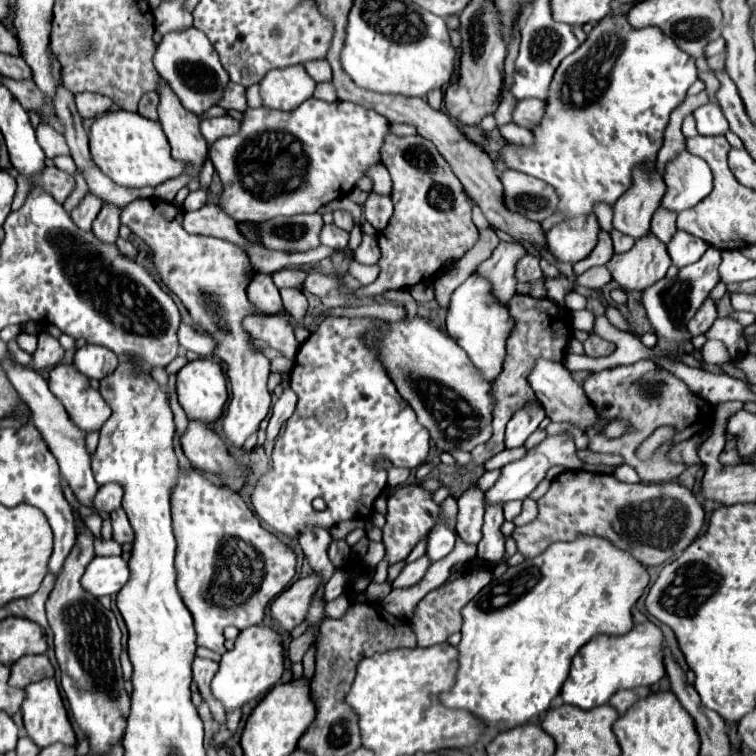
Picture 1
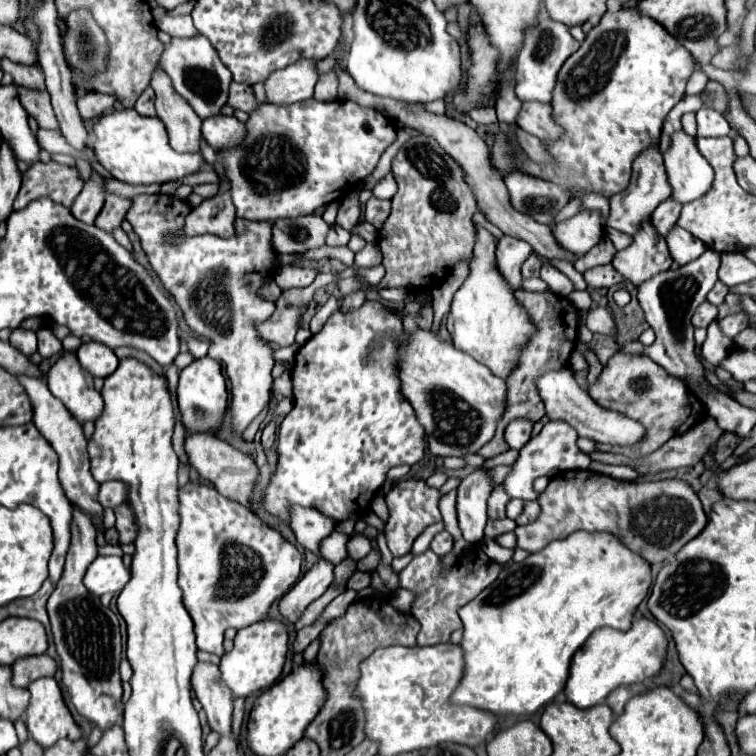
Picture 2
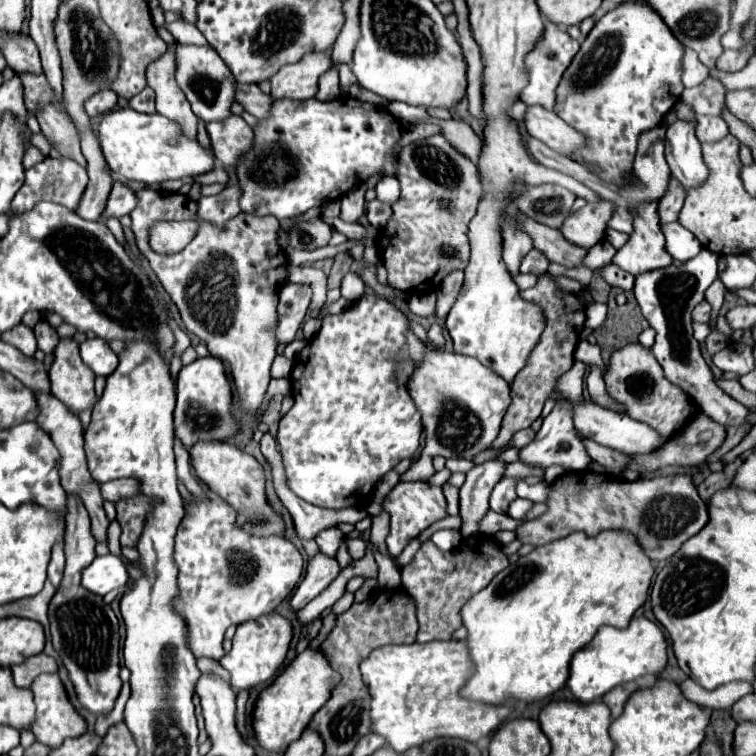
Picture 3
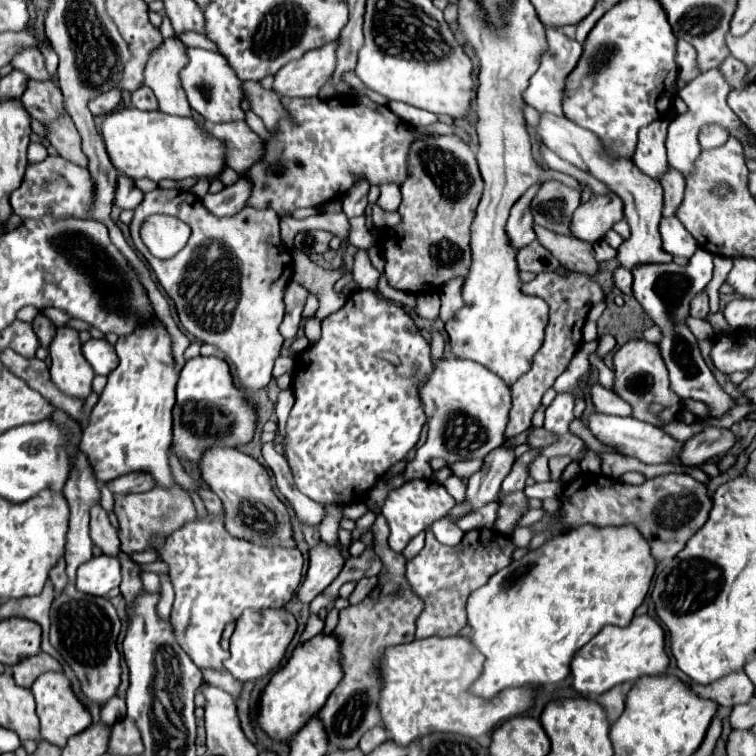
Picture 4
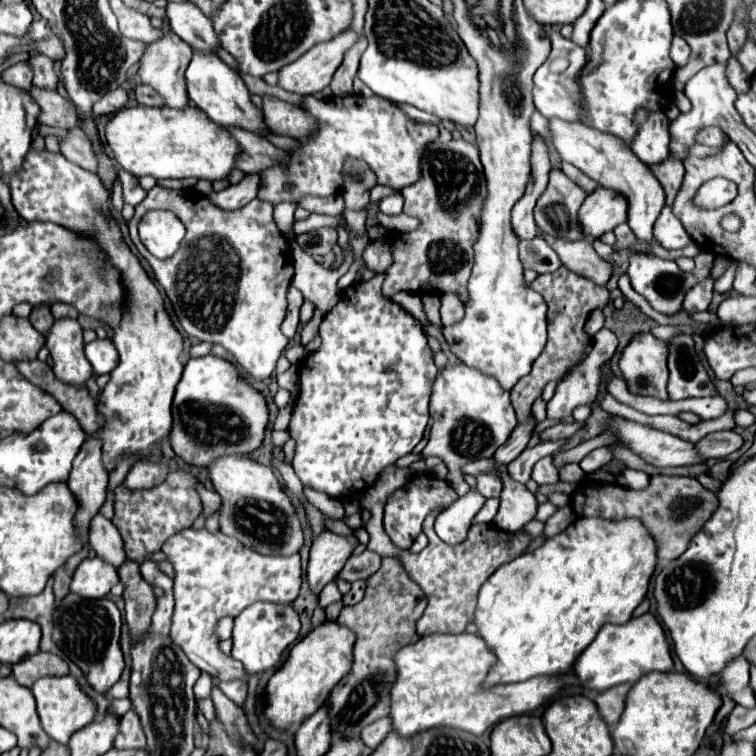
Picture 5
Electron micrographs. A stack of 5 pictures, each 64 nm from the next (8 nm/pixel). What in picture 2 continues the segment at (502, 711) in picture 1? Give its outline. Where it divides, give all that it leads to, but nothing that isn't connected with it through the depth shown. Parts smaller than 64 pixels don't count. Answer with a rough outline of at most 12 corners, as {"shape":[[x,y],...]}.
{"shape":[[574,532],[460,608],[450,696],[528,716],[596,628],[628,630],[650,566]]}

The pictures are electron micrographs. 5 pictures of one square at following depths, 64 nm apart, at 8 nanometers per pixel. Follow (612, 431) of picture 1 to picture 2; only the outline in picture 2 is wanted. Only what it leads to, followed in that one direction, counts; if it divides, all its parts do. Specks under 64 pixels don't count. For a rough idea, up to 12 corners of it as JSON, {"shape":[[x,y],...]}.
{"shape":[[570,368],[536,388],[550,420],[602,444],[636,444],[644,426],[602,410]]}

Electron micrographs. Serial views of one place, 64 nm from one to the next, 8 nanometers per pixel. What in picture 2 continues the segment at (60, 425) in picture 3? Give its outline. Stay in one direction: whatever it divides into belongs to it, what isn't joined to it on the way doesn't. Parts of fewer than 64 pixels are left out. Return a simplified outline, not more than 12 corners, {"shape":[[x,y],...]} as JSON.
{"shape":[[16,376],[28,392],[34,426],[60,458],[70,502],[94,514],[100,484],[90,474],[82,424],[44,380]]}

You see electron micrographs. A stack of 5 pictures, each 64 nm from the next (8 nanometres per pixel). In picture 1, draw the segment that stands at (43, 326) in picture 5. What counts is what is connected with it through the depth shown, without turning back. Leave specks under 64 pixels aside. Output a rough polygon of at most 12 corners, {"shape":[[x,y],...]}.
{"shape":[[48,332],[38,334],[34,370],[50,370],[64,358],[64,348]]}

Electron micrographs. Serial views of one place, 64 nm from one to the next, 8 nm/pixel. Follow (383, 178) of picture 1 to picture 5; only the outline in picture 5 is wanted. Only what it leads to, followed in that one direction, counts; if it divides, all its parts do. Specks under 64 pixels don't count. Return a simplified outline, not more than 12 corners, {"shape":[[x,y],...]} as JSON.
{"shape":[[388,194],[378,204],[384,214],[402,212],[402,194]]}

